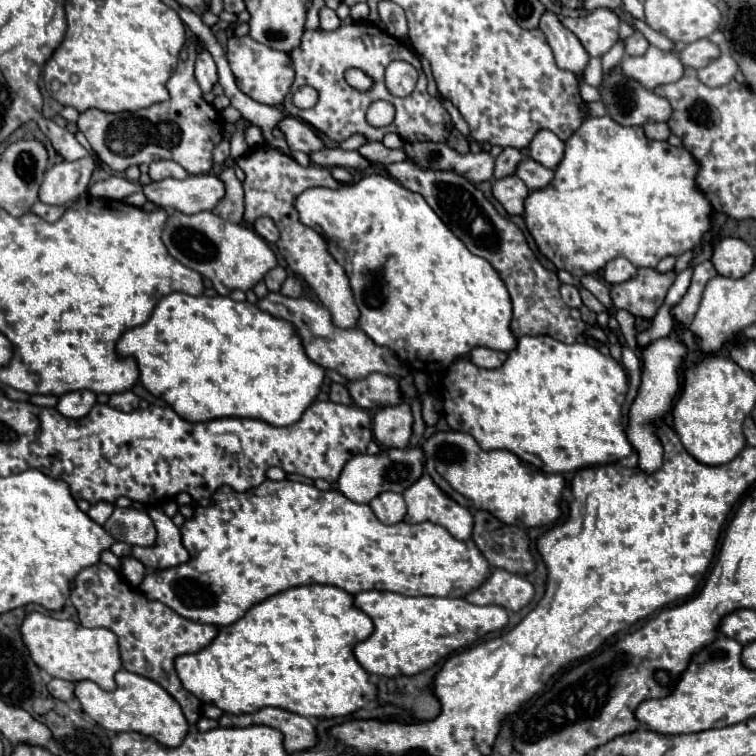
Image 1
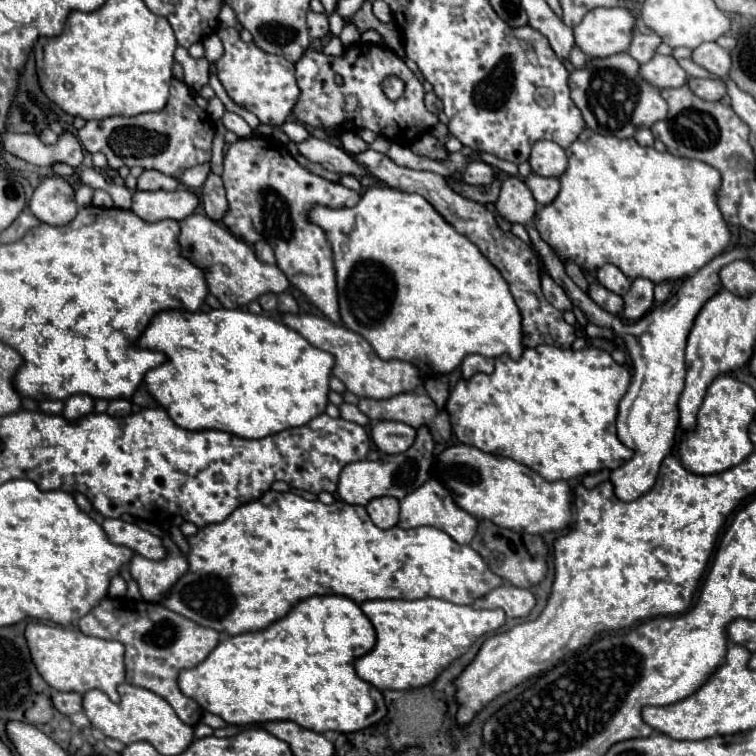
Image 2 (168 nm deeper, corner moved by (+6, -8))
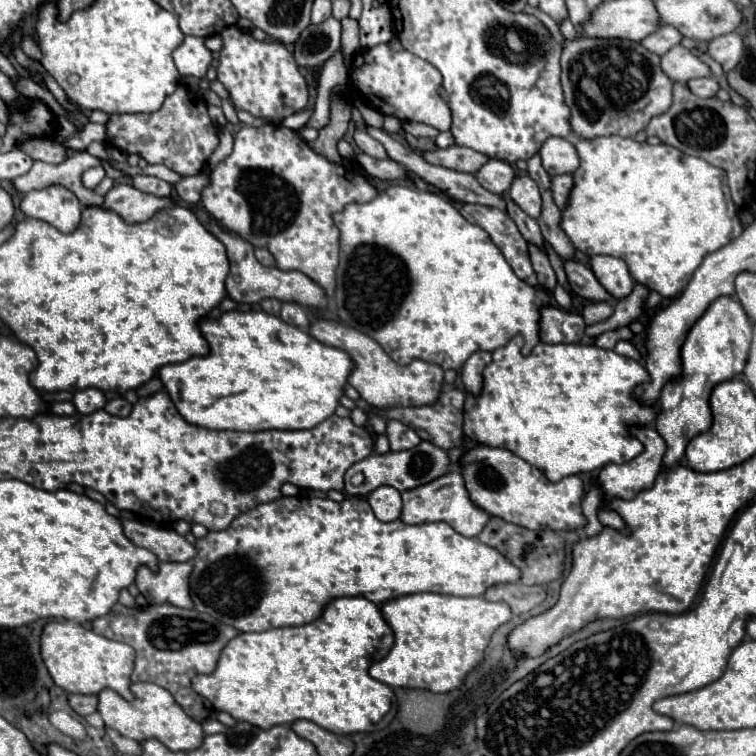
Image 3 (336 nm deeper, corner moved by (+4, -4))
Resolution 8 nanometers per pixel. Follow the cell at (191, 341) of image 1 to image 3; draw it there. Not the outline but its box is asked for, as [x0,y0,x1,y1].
[159,311,353,433]

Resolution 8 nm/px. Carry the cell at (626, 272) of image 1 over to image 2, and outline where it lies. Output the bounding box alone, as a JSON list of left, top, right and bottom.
[597,263,631,295]

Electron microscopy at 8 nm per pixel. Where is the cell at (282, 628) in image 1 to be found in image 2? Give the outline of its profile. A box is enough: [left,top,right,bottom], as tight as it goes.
[179,597,387,733]

